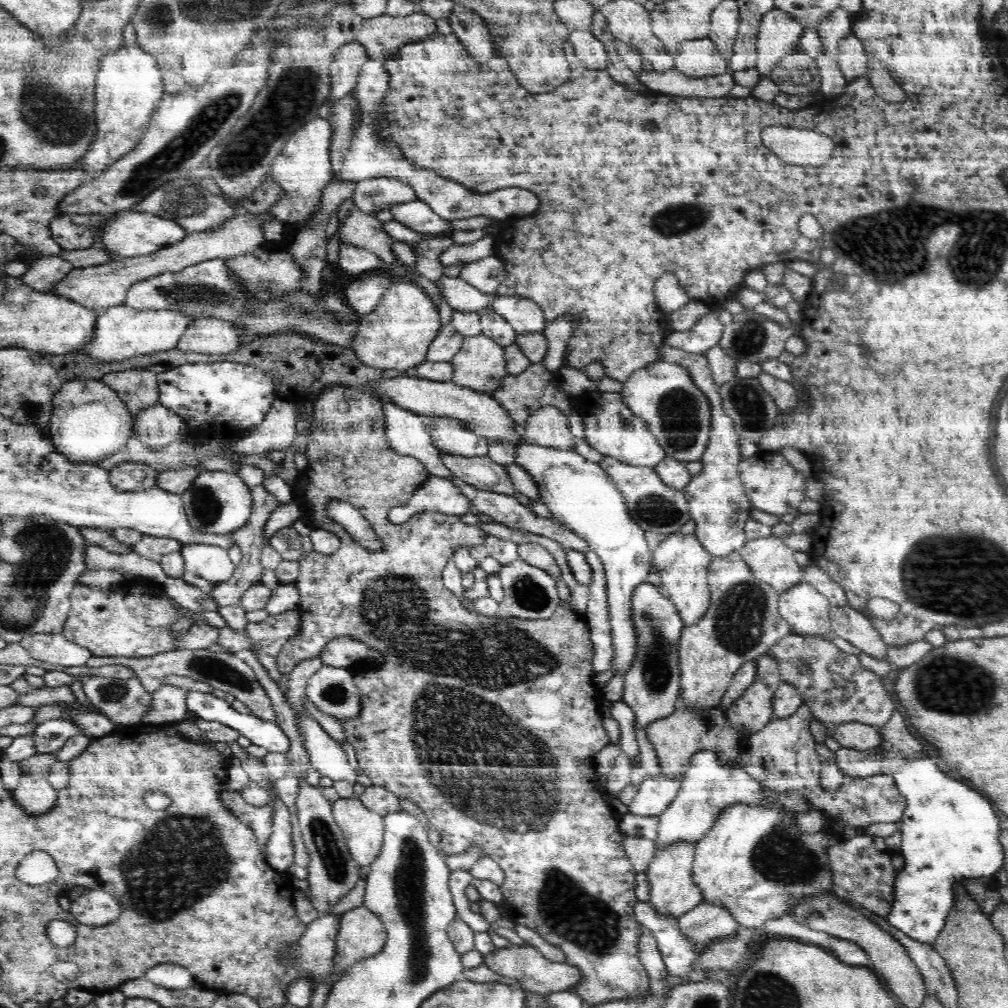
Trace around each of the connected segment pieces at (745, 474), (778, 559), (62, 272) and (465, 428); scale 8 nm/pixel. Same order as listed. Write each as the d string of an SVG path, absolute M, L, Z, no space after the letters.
M780 452L760 453L750 458L743 458L739 462L738 471L750 504L762 512L775 514L778 517L782 516L782 514L797 513L800 502L806 498L806 493L804 493L806 492L806 476L796 471Z
M773 534L766 538L747 540L738 551L745 563L751 568L754 576L763 583L769 584L777 593L788 591L804 580L804 570L796 563L794 551Z
M51 255L42 260L36 260L34 266L20 278L22 283L41 292L53 292L56 284L62 282L75 267L59 256Z
M434 416L428 419L431 442L438 450L471 458L488 454L490 440L473 432L465 421L452 416Z

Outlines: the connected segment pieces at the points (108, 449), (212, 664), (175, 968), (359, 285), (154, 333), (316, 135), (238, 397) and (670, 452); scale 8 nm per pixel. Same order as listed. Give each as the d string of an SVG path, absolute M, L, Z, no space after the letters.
M88 377L82 380L66 381L54 395L53 414L47 427L48 437L57 453L63 454L71 463L90 463L104 460L116 454L134 433L134 415L129 412L125 401L100 378Z
M202 648L196 650L170 650L170 652L158 652L156 656L138 656L138 658L126 658L125 656L94 656L92 655L85 664L90 668L100 668L100 666L112 666L112 664L121 664L131 668L140 678L143 688L152 693L156 693L164 682L163 678L170 675L176 675L186 678L192 678L196 682L204 682L213 689L230 693L236 700L244 703L250 709L253 716L266 722L277 724L276 714L272 709L272 702L264 688L259 684L255 673L248 663L240 660L234 653L216 652L216 648Z
M164 963L149 968L143 975L146 979L168 990L180 990L199 986L195 976L183 966Z
M370 274L364 278L358 278L346 286L346 303L360 316L370 314L379 300L382 300L383 293L392 284L390 276L385 274Z
M125 304L110 306L101 311L93 340L80 351L100 362L120 362L140 354L176 349L178 340L181 340L195 321L194 315L180 309L139 311Z
M324 116L311 120L308 124L291 133L283 145L282 152L274 158L269 176L282 191L280 200L272 206L272 216L282 222L302 222L312 212L318 212L323 206L326 186L334 178L329 155L333 130L330 122Z
M240 362L180 364L172 370L157 374L157 381L159 404L180 416L184 420L185 435L199 441L211 441L212 438L219 436L241 437L266 418L269 408L276 399L272 379L261 368Z
M665 360L647 364L623 382L620 393L626 406L646 421L666 456L683 462L701 460L710 436L711 410L706 395L694 384L686 370Z

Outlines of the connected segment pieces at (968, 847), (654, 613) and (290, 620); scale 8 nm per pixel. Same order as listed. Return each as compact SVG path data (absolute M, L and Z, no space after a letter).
M929 755L899 761L897 769L891 775L899 793L907 802L902 825L899 827L902 833L899 853L904 857L905 865L895 874L894 902L886 920L890 926L900 930L915 942L932 945L940 936L946 924L947 913L953 904L954 882L994 877L996 872L1003 868L1005 849L999 839L1001 832L999 818L995 814L996 809L986 798L970 790L950 773L943 772Z
M648 581L634 589L632 611L638 632L636 660L625 675L612 673L608 684L599 693L602 699L622 701L632 708L635 727L645 730L650 723L665 719L676 711L675 702L681 693L678 644L685 626L670 597Z
M294 608L286 612L268 615L263 622L249 622L246 624L246 634L251 640L251 646L255 648L259 661L268 669L268 673L274 678L274 682L285 693L288 690L288 682L280 681L282 673L277 669L277 656L282 647L299 631L300 610Z

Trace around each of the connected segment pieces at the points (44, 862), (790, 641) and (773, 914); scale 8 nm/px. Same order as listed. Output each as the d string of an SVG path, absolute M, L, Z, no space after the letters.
M41 851L22 858L22 862L16 868L16 876L23 883L35 887L54 880L58 872L55 860Z
M787 633L767 650L766 655L777 662L784 685L792 685L802 696L812 719L818 719L834 735L834 728L852 722L884 727L893 718L894 702L885 690L881 677L865 668L854 654L836 647L831 639Z
M768 788L764 789L765 792L770 792L774 796L774 804L772 807L746 807L746 804L738 804L736 807L729 808L722 813L718 822L713 824L712 830L702 836L700 842L694 844L694 864L691 868L691 882L694 882L695 886L698 886L698 890L702 891L703 902L726 908L726 910L730 911L731 918L734 918L735 922L740 923L740 926L744 928L762 929L766 920L770 920L770 918L780 918L780 916L789 913L793 904L804 895L811 897L812 895L820 895L828 891L834 891L836 895L839 894L831 882L831 870L827 864L827 849L830 848L830 846L834 846L839 838L831 834L803 834L803 832L795 826L794 816L796 816L796 814L800 814L800 812L808 813L812 810L808 801L804 801L806 797L804 797L802 793L780 794L776 791L772 792L772 790Z

